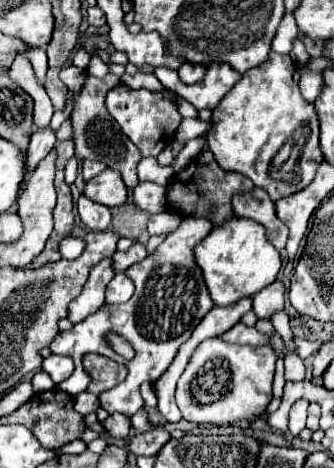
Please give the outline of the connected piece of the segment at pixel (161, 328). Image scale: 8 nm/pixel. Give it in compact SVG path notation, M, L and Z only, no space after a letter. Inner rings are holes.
M193 216L183 218L179 228L171 232L151 256L147 256L137 264L139 270L125 272L135 284L135 296L129 302L116 305L104 304L103 308L99 308L87 320L55 336L55 340L49 344L51 352L65 354L75 360L75 372L71 374L71 378L59 384L59 390L67 392L69 396L77 396L79 392L87 390L87 386L91 384L91 376L87 376L87 370L83 368L83 356L89 352L97 352L109 356L119 364L125 364L129 370L127 378L121 384L117 384L109 392L99 394L101 408L105 408L109 414L121 412L128 417L133 416L141 408L143 398L139 394L139 386L147 380L157 380L169 368L179 346L191 336L193 328L213 308L213 300L203 282L203 274L193 260L193 246L199 240L203 240L203 236L207 236L209 230L211 230L211 222L207 218L193 218ZM109 332L123 336L133 346L135 356L131 360L119 356L111 348L111 344L107 342Z

